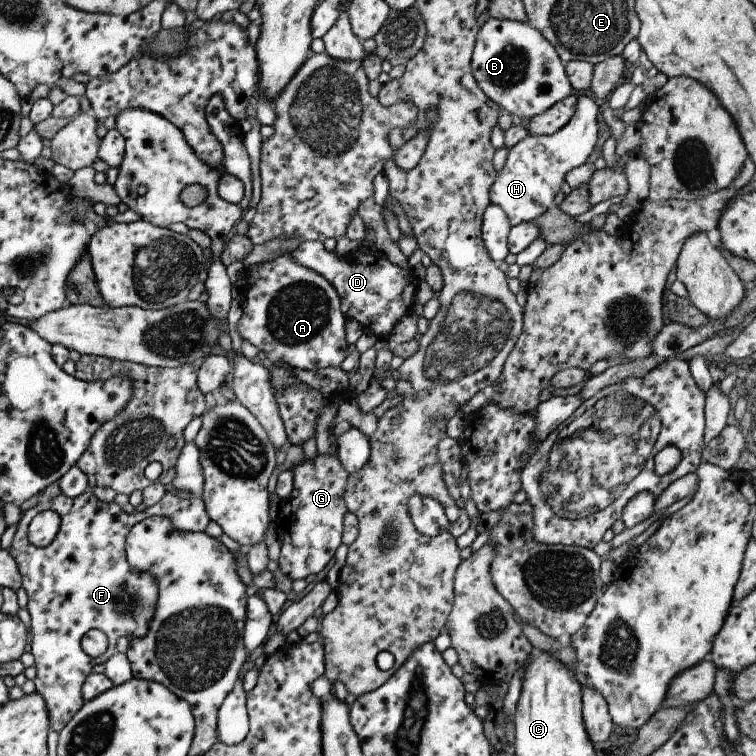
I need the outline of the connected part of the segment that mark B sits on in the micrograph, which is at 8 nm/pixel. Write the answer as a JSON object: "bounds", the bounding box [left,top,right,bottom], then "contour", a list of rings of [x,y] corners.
{"bounds":[470,17,571,119],"contour":[[[493,17],[485,20],[475,34],[470,65],[471,74],[473,74],[479,90],[493,104],[497,104],[501,113],[514,114],[521,119],[533,118],[536,114],[541,114],[547,108],[551,108],[551,105],[558,100],[563,100],[571,94],[571,85],[564,71],[564,63],[558,57],[553,46],[528,22],[497,20]]]}

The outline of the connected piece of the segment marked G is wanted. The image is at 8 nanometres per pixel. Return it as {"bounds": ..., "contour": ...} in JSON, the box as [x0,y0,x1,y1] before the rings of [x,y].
{"bounds":[273,452,348,580],"contour":[[[332,452],[327,454],[315,454],[312,460],[303,456],[303,462],[289,470],[293,476],[293,488],[287,498],[279,500],[278,514],[273,520],[275,524],[275,536],[279,538],[280,551],[278,556],[278,568],[281,574],[293,580],[303,580],[308,575],[320,576],[331,565],[333,554],[340,544],[342,535],[342,520],[347,512],[343,502],[343,491],[348,473],[341,462]]]}

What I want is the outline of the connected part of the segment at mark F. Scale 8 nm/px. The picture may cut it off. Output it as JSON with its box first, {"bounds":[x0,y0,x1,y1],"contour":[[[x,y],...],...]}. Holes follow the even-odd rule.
{"bounds":[7,482,210,733],"contour":[[[54,482],[36,495],[37,504],[21,513],[21,518],[16,524],[16,531],[7,551],[17,565],[20,574],[20,587],[27,595],[25,610],[30,616],[32,635],[29,650],[34,658],[36,672],[32,680],[35,687],[34,692],[37,692],[45,702],[49,732],[58,733],[63,725],[71,720],[79,707],[83,706],[81,685],[85,682],[85,678],[91,674],[91,668],[95,664],[105,662],[115,652],[114,646],[117,638],[119,636],[142,637],[147,632],[147,624],[149,624],[151,612],[155,608],[158,590],[155,576],[151,576],[149,572],[131,572],[131,568],[125,560],[123,546],[125,546],[126,536],[130,528],[145,518],[163,516],[163,518],[171,520],[171,526],[175,530],[203,532],[210,520],[201,499],[179,498],[175,493],[171,494],[170,491],[166,491],[159,502],[150,507],[143,507],[141,512],[137,512],[136,509],[131,514],[120,509],[120,505],[115,501],[103,502],[99,498],[95,498],[90,488],[75,498],[69,498],[59,490],[57,482]],[[43,511],[55,512],[59,516],[60,525],[55,538],[47,546],[36,547],[27,538],[28,524],[33,516],[37,516]],[[91,628],[101,630],[108,642],[106,650],[94,659],[86,655],[79,644],[85,632]]]}

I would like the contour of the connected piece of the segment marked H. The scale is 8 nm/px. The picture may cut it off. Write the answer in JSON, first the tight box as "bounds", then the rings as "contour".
{"bounds":[489,95,600,227],"contour":[[[581,95],[576,100],[573,116],[557,132],[543,136],[527,135],[509,148],[503,168],[497,172],[495,182],[489,188],[489,200],[490,204],[497,204],[502,208],[511,227],[531,221],[543,214],[553,203],[555,194],[559,192],[559,188],[563,184],[565,174],[573,168],[581,166],[589,158],[598,137],[596,119],[598,113],[600,113],[600,108],[595,102],[586,95]]]}

